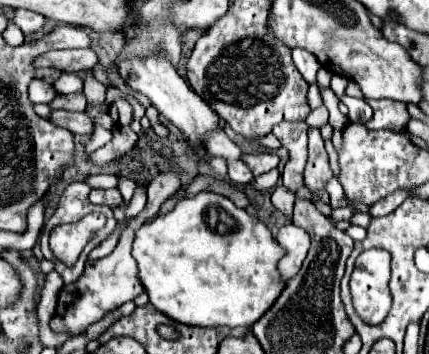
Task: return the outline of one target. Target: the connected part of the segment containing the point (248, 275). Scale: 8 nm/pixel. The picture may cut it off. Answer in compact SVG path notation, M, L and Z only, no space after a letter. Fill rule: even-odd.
M200 192L194 198L182 198L176 208L136 230L132 256L138 262L140 282L150 302L174 322L196 324L204 328L216 326L252 326L284 290L278 276L278 260L286 250L272 238L270 230L246 210L234 206L228 198L214 192Z

